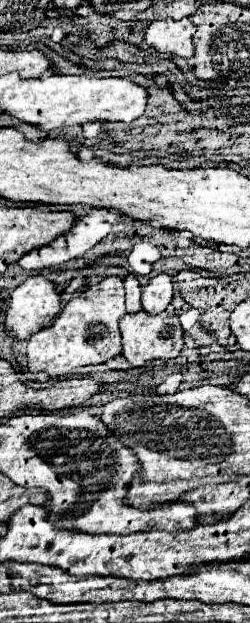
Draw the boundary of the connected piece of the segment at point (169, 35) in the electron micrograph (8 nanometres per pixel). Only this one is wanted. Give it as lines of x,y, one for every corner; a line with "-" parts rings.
189,18
185,20
155,20
149,24
145,32
145,42
161,54
191,58
193,56
193,42
191,36
195,34
193,24

